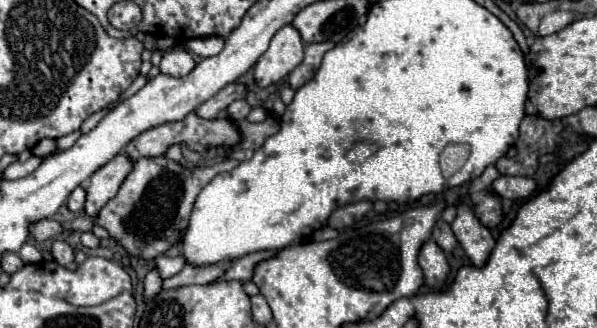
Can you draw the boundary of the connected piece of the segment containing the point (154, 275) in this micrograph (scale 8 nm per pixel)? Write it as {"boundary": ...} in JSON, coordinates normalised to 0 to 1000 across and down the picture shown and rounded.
{"boundary":[[[255,817],[245,848],[241,848],[241,921],[248,921],[251,909],[258,909],[265,890],[271,884],[271,848],[265,817]]]}

